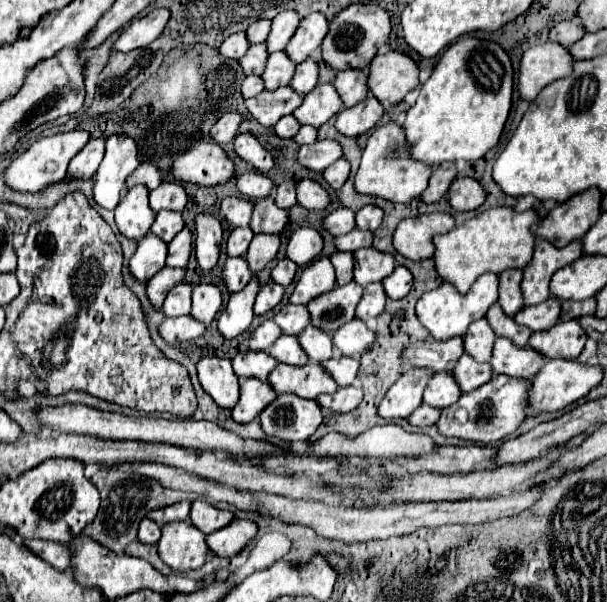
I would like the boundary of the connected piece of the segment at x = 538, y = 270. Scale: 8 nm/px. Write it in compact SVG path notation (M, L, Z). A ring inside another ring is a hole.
M540 239L534 247L532 261L524 267L522 293L526 305L538 305L550 297L550 277L562 265L576 261L582 255L582 241L572 241L566 247L554 247L550 241Z

